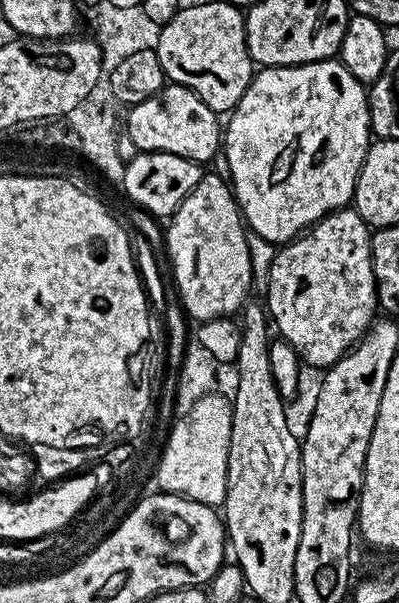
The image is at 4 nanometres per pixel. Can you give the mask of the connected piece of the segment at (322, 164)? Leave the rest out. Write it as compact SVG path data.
M331 59L328 61L313 61L312 63L308 63L307 65L275 65L273 67L262 67L255 72L254 77L250 80L250 86L248 87L248 91L244 91L244 95L240 99L240 103L232 112L229 114L228 120L230 122L225 122L224 125L224 157L226 153L226 169L225 172L228 174L228 180L230 182L231 189L234 190L234 197L238 201L238 210L242 212L242 220L249 232L251 234L254 233L259 237L262 241L271 241L274 244L274 247L281 247L286 244L287 241L293 241L295 237L306 232L310 226L315 225L321 217L328 216L329 213L335 213L338 209L345 209L347 206L351 204L354 200L354 188L356 187L356 183L358 182L358 176L360 175L360 171L362 170L362 164L364 163L364 159L366 158L366 153L370 150L370 146L372 144L372 130L370 128L370 102L368 100L367 90L364 88L363 82L357 81L357 79L352 76L352 74L344 68L341 63L341 60Z

